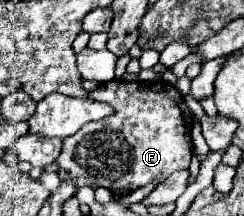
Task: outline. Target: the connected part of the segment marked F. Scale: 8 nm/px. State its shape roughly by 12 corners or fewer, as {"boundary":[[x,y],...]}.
{"boundary":[[110,81],[116,115],[64,139],[58,175],[130,193],[188,169],[190,109],[166,81]]}

